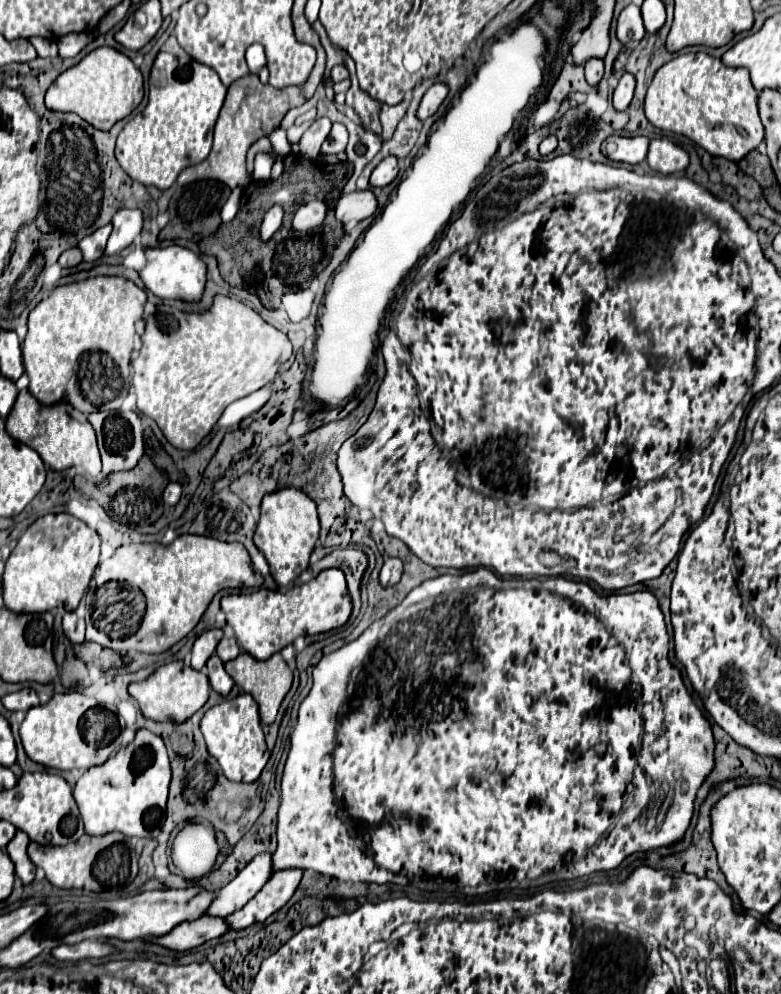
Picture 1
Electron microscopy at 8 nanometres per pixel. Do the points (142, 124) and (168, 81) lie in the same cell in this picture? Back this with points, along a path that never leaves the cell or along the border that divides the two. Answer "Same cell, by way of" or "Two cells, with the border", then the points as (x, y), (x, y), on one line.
Same cell, by way of (152, 109)

